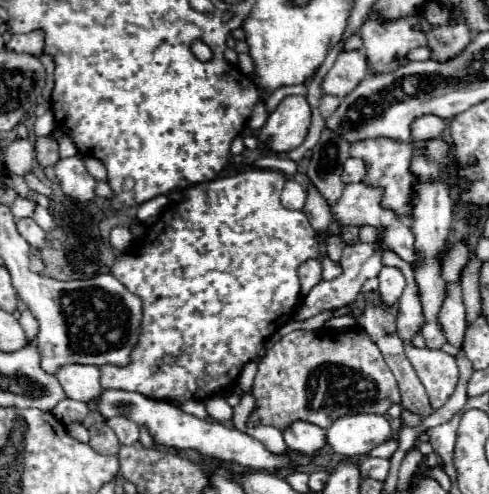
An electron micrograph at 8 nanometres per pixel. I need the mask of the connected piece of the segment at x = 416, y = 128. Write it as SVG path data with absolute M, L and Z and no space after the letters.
M420 115L412 121L410 129L412 129L410 141L426 143L426 141L442 137L442 133L446 129L446 119L442 119L438 115Z

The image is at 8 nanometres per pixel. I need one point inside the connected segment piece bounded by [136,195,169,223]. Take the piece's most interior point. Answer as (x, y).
(154, 207)

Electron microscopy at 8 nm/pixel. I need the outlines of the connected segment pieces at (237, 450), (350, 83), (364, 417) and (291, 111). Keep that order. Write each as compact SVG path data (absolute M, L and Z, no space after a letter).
M102 391L98 399L98 411L110 419L116 415L126 415L128 419L136 421L138 425L146 425L154 437L156 443L174 447L174 449L196 449L202 455L218 455L218 459L230 459L232 463L238 463L242 467L250 467L256 471L282 471L292 467L292 459L288 453L272 453L260 443L258 439L250 437L248 433L242 433L234 427L228 427L218 421L204 421L198 417L192 417L178 407L170 405L168 401L156 401L148 399L140 393L128 393L128 391Z
M342 51L328 71L322 89L328 95L346 97L366 75L368 75L368 59L362 51Z
M374 413L340 415L324 433L326 443L338 455L358 459L360 455L390 439L390 423L386 417Z
M288 95L268 117L258 137L272 151L292 151L306 139L308 127L310 127L310 105L306 97Z

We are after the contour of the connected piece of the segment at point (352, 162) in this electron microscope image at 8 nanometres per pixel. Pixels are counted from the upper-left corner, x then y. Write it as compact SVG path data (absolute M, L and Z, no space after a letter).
M350 157L344 163L344 179L346 179L346 183L358 183L358 181L364 179L364 175L366 175L366 163L362 159Z

